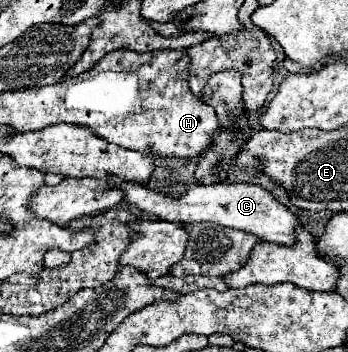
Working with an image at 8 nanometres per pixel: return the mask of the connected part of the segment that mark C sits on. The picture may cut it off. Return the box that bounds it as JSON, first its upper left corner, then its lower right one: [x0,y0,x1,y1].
[121,183,301,245]

